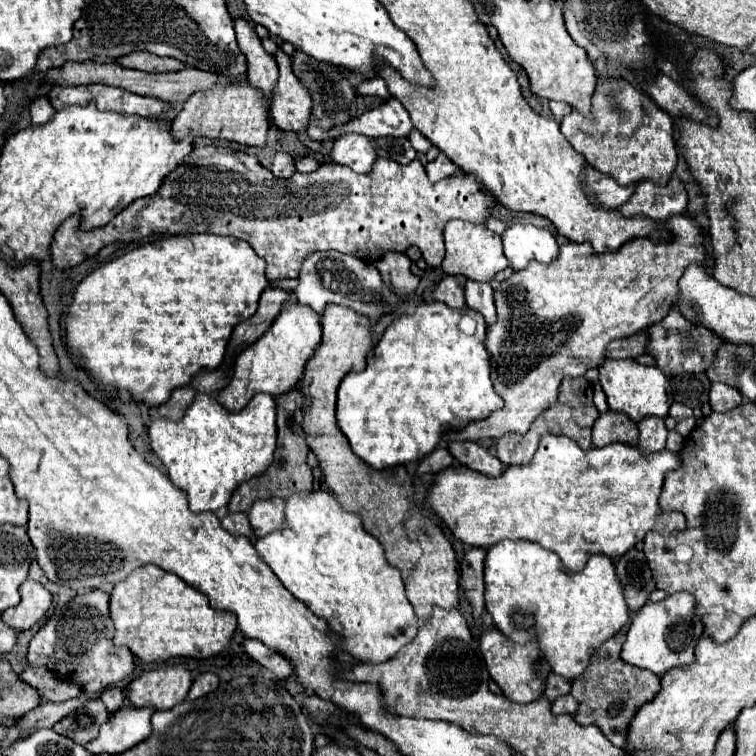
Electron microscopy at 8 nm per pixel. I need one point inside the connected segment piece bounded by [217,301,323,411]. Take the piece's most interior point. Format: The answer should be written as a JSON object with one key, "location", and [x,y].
{"location":[275,362]}

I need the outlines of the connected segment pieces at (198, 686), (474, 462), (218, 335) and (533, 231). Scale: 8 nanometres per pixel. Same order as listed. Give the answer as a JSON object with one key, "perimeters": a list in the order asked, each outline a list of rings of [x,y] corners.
{"perimeters":[[[[201,673],[201,675],[197,675],[195,677],[195,681],[193,681],[193,687],[191,687],[191,691],[189,691],[189,695],[187,695],[187,699],[197,699],[197,697],[203,697],[203,695],[207,695],[207,693],[211,693],[211,691],[215,691],[219,687],[219,677],[215,675],[215,673]]],[[[451,441],[447,447],[459,465],[471,467],[489,477],[499,477],[503,473],[503,465],[499,463],[499,459],[473,441]]],[[[221,235],[165,237],[165,245],[141,245],[101,265],[79,283],[65,319],[67,347],[97,383],[127,389],[137,403],[159,407],[173,389],[187,385],[201,369],[219,367],[233,327],[255,313],[267,285],[265,261],[241,239]]],[[[509,225],[503,231],[503,251],[513,271],[525,269],[529,261],[549,263],[557,257],[557,241],[547,229],[533,225]]]]}

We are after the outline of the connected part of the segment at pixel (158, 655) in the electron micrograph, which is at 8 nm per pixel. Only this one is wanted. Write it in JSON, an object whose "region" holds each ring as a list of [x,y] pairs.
{"region":[[[145,565],[127,575],[127,579],[115,583],[111,591],[111,619],[115,625],[115,645],[125,645],[143,663],[165,661],[169,657],[211,657],[221,653],[237,627],[235,615],[229,611],[217,611],[209,605],[207,597],[197,589],[189,587],[177,575],[171,575],[155,565]]]}

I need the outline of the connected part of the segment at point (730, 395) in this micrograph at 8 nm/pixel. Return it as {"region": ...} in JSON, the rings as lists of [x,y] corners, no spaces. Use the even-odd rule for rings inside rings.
{"region":[[[715,381],[711,385],[711,391],[709,391],[709,405],[713,411],[727,411],[727,409],[733,409],[735,405],[739,405],[743,399],[739,397],[739,391],[725,385],[725,383],[719,383]]]}

